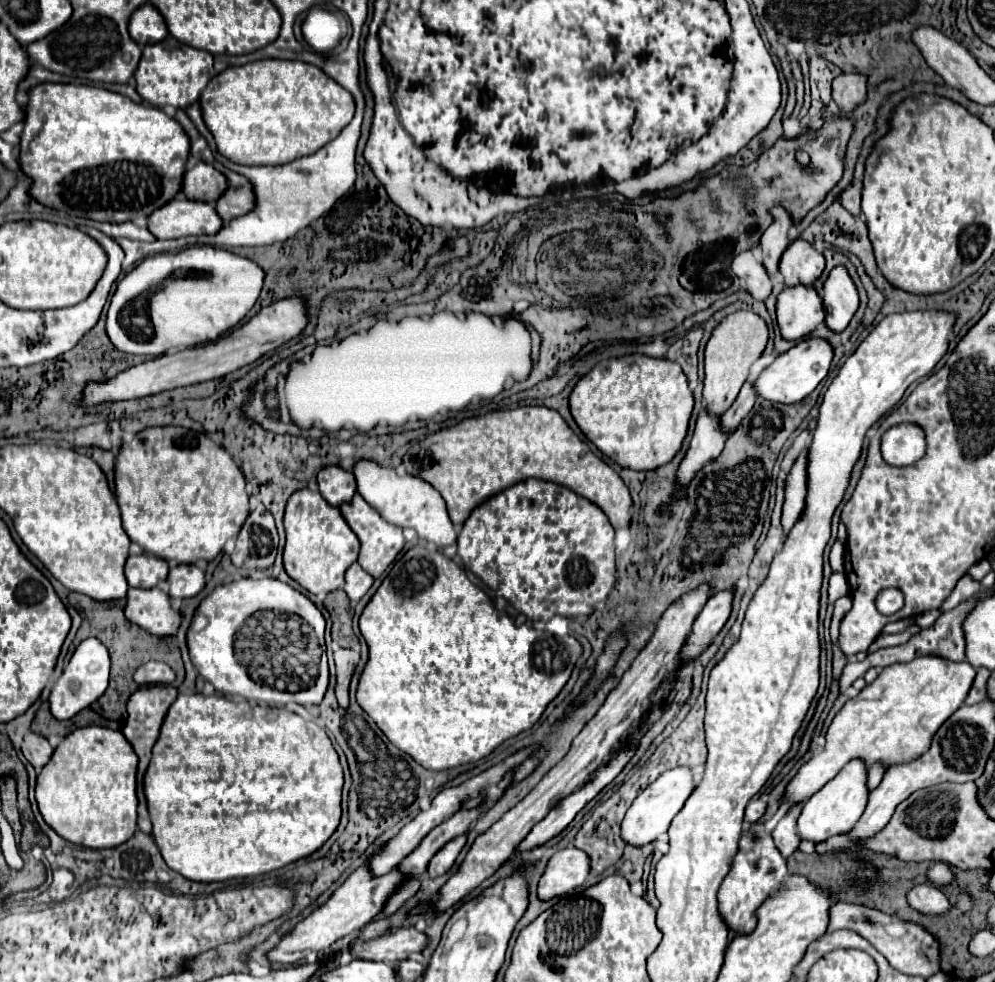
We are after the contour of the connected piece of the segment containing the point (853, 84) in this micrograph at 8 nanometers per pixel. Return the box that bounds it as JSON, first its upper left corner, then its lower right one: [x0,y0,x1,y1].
[832,73,866,113]

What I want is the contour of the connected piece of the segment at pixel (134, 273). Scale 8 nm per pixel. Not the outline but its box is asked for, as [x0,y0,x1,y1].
[106,245,264,357]

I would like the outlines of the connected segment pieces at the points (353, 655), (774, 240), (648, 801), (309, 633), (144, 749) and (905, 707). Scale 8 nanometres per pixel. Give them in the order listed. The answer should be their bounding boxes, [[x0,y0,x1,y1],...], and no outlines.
[[334,649,360,709],[760,207,792,277],[622,767,694,845],[188,579,330,705],[122,685,178,777],[788,655,976,801]]

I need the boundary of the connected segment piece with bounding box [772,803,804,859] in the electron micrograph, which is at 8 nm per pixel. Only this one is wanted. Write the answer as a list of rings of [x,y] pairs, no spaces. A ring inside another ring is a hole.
[[[804,803],[802,805],[792,805],[786,813],[784,813],[784,817],[778,821],[778,825],[776,825],[776,829],[774,829],[774,843],[776,843],[776,847],[782,851],[782,855],[788,859],[792,853],[794,853],[794,849],[800,845],[800,837],[798,837],[798,817],[800,817],[800,813],[802,813],[802,807],[804,807]]]

